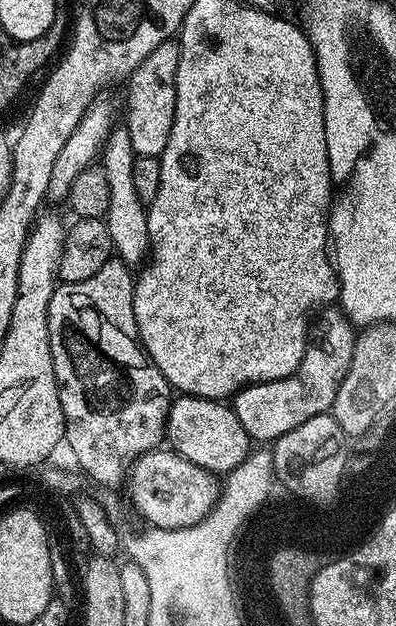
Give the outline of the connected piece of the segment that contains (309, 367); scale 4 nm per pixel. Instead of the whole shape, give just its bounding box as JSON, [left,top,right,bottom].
[232,306,357,441]

